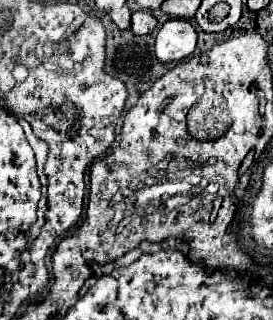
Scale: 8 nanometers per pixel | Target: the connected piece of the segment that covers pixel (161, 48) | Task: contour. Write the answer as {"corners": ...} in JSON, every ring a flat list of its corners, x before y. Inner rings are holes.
{"corners":[[168,20,156,36,156,56,160,62,182,60,196,48,196,30,188,20]]}

